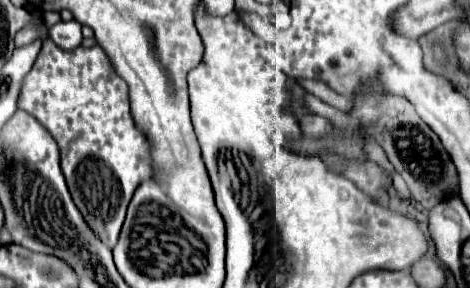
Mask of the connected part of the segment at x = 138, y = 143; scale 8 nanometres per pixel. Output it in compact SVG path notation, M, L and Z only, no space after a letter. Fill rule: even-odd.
M49 38L42 44L41 52L31 68L31 72L23 78L21 94L17 100L19 108L35 116L55 138L61 150L61 170L67 180L67 188L75 206L79 208L87 226L109 246L113 248L119 238L121 224L125 220L127 204L135 192L135 188L151 178L151 160L147 158L147 140L133 124L129 112L129 96L127 84L115 74L109 58L99 46L93 48L75 48L63 50Z

